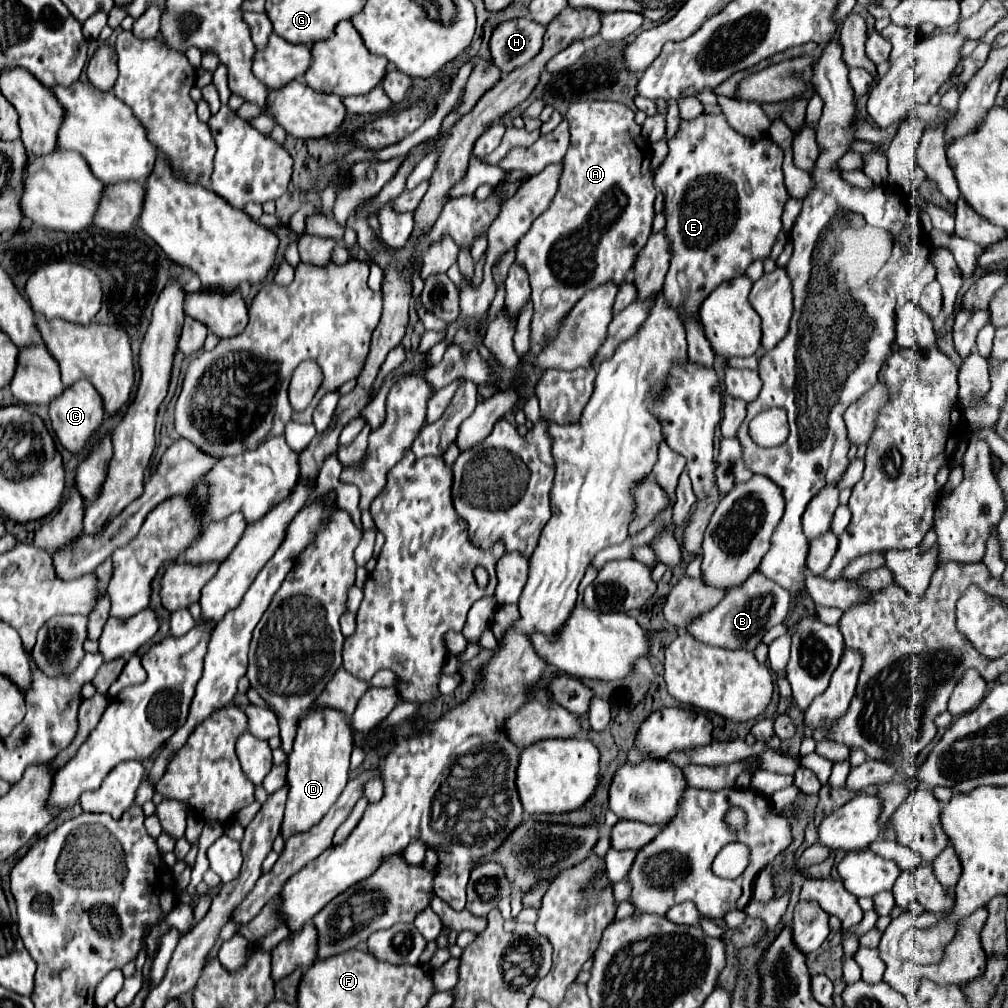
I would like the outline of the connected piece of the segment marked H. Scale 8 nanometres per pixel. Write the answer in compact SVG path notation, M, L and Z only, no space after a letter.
M512 19L498 25L490 39L492 61L502 73L510 73L540 53L544 33L546 27L530 19Z

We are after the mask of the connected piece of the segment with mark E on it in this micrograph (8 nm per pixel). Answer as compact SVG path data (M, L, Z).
M702 113L698 119L694 121L682 121L680 123L680 129L676 133L676 137L668 143L670 147L670 153L668 157L664 159L664 163L656 169L654 173L654 185L660 187L660 191L664 193L664 213L666 213L666 231L668 231L668 239L672 239L672 247L676 247L676 255L672 257L672 267L666 275L666 281L664 281L664 299L666 303L678 311L682 323L686 323L686 319L696 319L700 321L698 317L698 311L700 311L700 305L702 301L722 283L722 281L728 281L728 279L734 279L738 275L744 275L748 265L752 261L758 261L758 259L766 259L774 247L774 243L778 241L778 235L782 231L782 211L784 211L784 205L788 201L788 193L786 193L786 187L784 187L784 179L782 179L782 159L784 159L784 153L782 149L770 141L770 137L762 137L760 141L750 141L750 139L744 139L740 133L736 133L724 119L724 115L708 115L708 113Z

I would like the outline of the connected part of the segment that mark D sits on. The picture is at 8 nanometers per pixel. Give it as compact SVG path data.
M316 709L298 723L294 749L288 755L288 799L282 821L284 839L310 831L336 803L348 783L350 753L352 735L344 713L336 709Z

